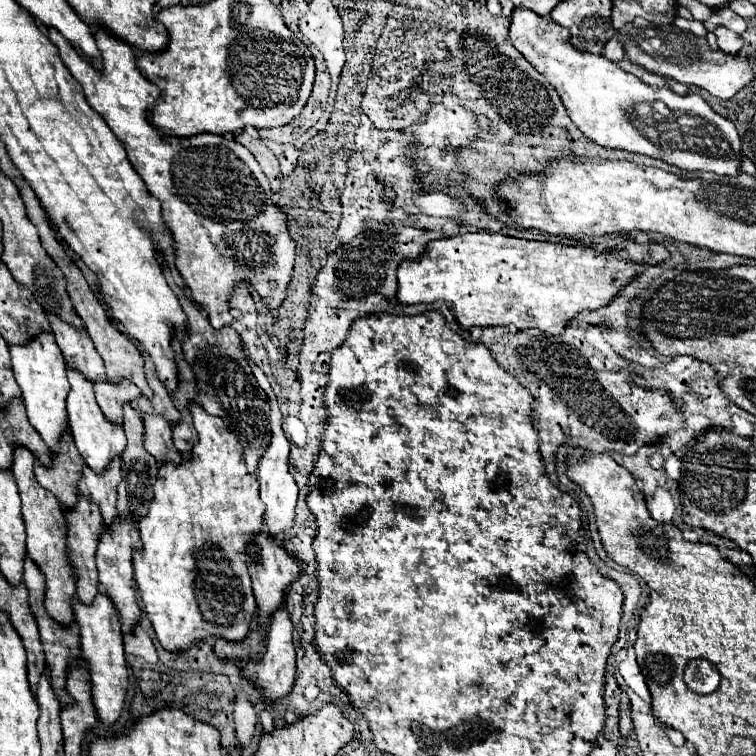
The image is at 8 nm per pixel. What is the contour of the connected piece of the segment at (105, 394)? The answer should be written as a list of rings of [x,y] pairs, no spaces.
[[[108,378],[96,380],[94,392],[96,392],[98,406],[112,422],[120,422],[124,402],[130,402],[132,398],[140,396],[140,388],[136,384],[132,384],[128,378],[122,378],[118,382],[112,382]]]

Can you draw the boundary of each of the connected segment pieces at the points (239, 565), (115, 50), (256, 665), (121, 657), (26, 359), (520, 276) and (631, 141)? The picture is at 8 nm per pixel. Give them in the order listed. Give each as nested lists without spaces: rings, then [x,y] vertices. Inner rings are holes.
[[[198,402],[190,404],[190,412],[194,416],[194,428],[198,430],[198,444],[194,446],[192,456],[186,460],[182,460],[180,464],[174,462],[164,462],[158,470],[158,480],[154,484],[154,498],[150,502],[150,510],[148,514],[138,522],[138,530],[140,530],[140,538],[142,538],[142,550],[134,552],[134,578],[138,582],[140,594],[142,594],[142,602],[144,602],[144,610],[146,616],[150,618],[154,630],[156,630],[156,638],[160,640],[162,648],[170,650],[170,652],[178,652],[184,650],[186,646],[192,646],[198,640],[206,640],[206,638],[226,638],[226,640],[240,640],[244,638],[244,634],[248,634],[248,630],[252,630],[252,616],[256,612],[256,600],[252,594],[252,582],[250,582],[250,574],[248,574],[248,566],[246,566],[246,546],[252,534],[262,530],[262,514],[264,514],[264,502],[260,502],[260,482],[258,476],[248,472],[244,458],[242,458],[242,446],[238,442],[238,438],[228,430],[228,426],[224,426],[224,420],[210,416],[204,412],[204,408]]]
[[[100,26],[94,28],[94,38],[102,52],[102,70],[96,70],[90,62],[86,62],[62,34],[56,34],[54,28],[48,28],[46,34],[58,46],[60,58],[66,64],[66,68],[82,84],[88,104],[106,120],[114,136],[120,142],[124,142],[128,160],[144,180],[146,190],[156,200],[160,200],[164,224],[168,226],[174,238],[174,266],[182,274],[186,286],[190,288],[192,298],[198,304],[206,306],[210,324],[214,328],[222,328],[230,324],[228,298],[232,294],[232,286],[238,280],[244,280],[250,286],[254,286],[254,290],[272,310],[278,308],[284,300],[286,286],[290,282],[292,254],[296,246],[286,228],[286,214],[272,204],[270,184],[264,172],[260,170],[258,162],[254,160],[254,156],[242,144],[226,136],[202,132],[192,138],[176,138],[176,136],[166,136],[156,128],[152,128],[152,124],[148,122],[148,110],[160,96],[160,90],[156,84],[146,80],[136,70],[132,48],[124,40],[108,32],[106,28],[100,28]]]
[[[286,606],[278,608],[272,618],[270,618],[270,626],[268,626],[268,640],[266,640],[266,652],[262,656],[256,656],[248,662],[244,662],[242,666],[242,676],[250,678],[256,682],[256,686],[260,686],[264,690],[264,696],[268,700],[276,700],[286,696],[292,690],[294,684],[294,674],[296,674],[296,662],[294,662],[294,646],[292,646],[292,620],[290,620],[290,612]]]
[[[100,588],[92,604],[82,604],[76,596],[72,598],[74,616],[80,624],[80,638],[82,638],[82,658],[86,658],[92,674],[92,698],[98,712],[98,718],[104,724],[114,724],[122,712],[126,686],[128,686],[128,668],[126,668],[126,654],[122,642],[122,626],[120,626],[120,612],[112,604],[112,598]]]
[[[40,332],[26,344],[10,344],[8,346],[10,356],[12,356],[12,370],[14,378],[22,390],[22,398],[26,404],[28,420],[30,424],[38,430],[42,440],[50,446],[50,450],[56,450],[58,438],[68,426],[68,416],[66,416],[66,396],[70,390],[68,378],[66,378],[66,362],[60,346],[54,340],[54,334]]]
[[[470,232],[470,234],[458,234],[458,236],[452,236],[452,238],[442,238],[442,240],[430,240],[424,248],[424,254],[420,254],[418,258],[414,260],[402,260],[398,264],[398,292],[396,292],[396,300],[400,304],[420,304],[420,302],[426,302],[426,304],[432,304],[436,300],[442,300],[446,302],[448,306],[452,306],[452,312],[458,320],[458,324],[464,328],[464,330],[470,330],[474,326],[508,326],[508,324],[514,324],[516,328],[520,330],[526,330],[526,328],[538,328],[538,330],[544,330],[546,334],[560,334],[564,330],[564,326],[582,310],[596,310],[596,308],[602,308],[610,302],[612,296],[616,296],[620,292],[622,286],[626,286],[636,274],[644,272],[646,266],[650,264],[658,264],[662,260],[666,260],[670,254],[668,250],[662,246],[662,244],[654,244],[654,242],[648,242],[648,244],[636,244],[632,240],[628,240],[630,246],[628,248],[618,248],[618,254],[616,250],[608,250],[608,252],[596,252],[592,248],[586,248],[586,246],[566,246],[566,244],[554,244],[554,242],[536,242],[536,240],[520,240],[520,238],[512,238],[512,236],[504,236],[504,234],[494,234],[494,232]]]
[[[514,8],[512,24],[510,24],[510,42],[554,86],[554,90],[562,98],[562,104],[568,110],[568,116],[572,118],[572,122],[584,132],[584,136],[588,136],[596,144],[660,158],[668,164],[676,164],[682,170],[710,170],[710,172],[716,172],[722,176],[724,174],[736,176],[740,172],[742,142],[740,142],[738,130],[730,120],[716,114],[702,100],[702,96],[698,96],[698,94],[678,96],[666,88],[664,90],[650,88],[640,78],[622,70],[618,64],[606,60],[604,56],[592,56],[592,54],[584,54],[584,52],[572,48],[568,44],[568,30],[564,30],[562,26],[548,22],[524,8]]]

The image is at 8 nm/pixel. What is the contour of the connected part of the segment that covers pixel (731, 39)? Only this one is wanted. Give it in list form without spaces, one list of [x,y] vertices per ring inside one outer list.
[[[718,26],[716,30],[714,30],[714,34],[716,34],[716,38],[718,38],[718,46],[720,46],[720,50],[724,52],[724,54],[738,54],[738,50],[742,48],[742,38],[738,36],[738,34],[734,34],[734,32],[730,32],[728,28],[724,28],[724,26]]]

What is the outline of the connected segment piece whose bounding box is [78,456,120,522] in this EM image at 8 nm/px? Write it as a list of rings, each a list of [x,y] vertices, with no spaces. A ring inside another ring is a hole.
[[[120,456],[112,458],[104,472],[94,472],[90,466],[82,468],[78,490],[96,502],[102,510],[104,522],[116,518],[116,486],[120,482]]]

